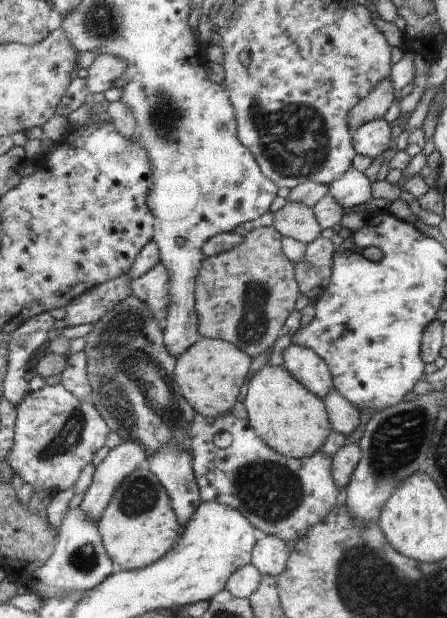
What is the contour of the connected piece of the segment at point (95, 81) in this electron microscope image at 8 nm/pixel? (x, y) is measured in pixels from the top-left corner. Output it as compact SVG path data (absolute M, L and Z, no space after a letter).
M111 53L100 54L88 69L88 76L85 78L91 94L107 92L115 86L117 80L124 78L128 64L117 55Z

